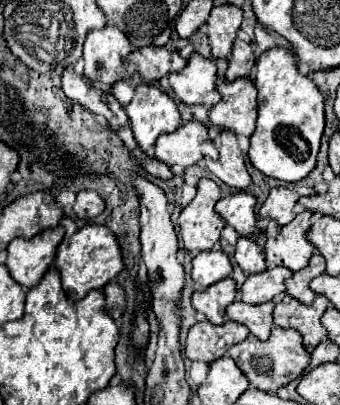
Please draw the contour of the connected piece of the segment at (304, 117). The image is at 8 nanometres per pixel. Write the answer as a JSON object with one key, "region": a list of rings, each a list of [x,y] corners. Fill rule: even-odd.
{"region":[[[284,48],[266,50],[258,58],[254,82],[258,88],[258,124],[250,136],[248,158],[254,168],[270,178],[298,182],[316,166],[324,130],[324,98],[316,84],[298,72],[292,52]]]}

